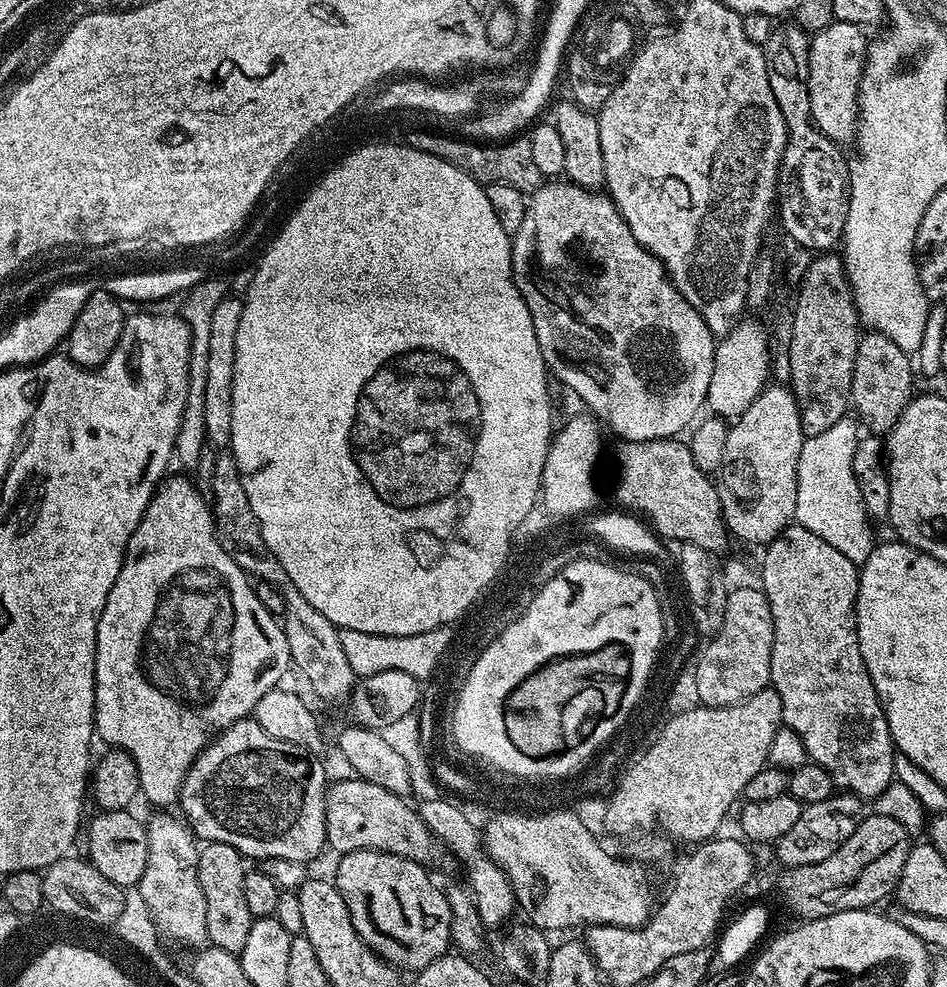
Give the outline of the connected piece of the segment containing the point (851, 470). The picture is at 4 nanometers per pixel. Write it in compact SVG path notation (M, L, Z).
M843 418L830 430L817 436L807 437L802 446L802 454L798 454L798 498L796 499L795 523L801 524L806 530L817 532L834 550L846 554L850 562L862 566L866 558L870 558L872 549L876 547L877 537L872 537L873 521L870 519L866 506L863 504L863 492L858 478L855 477L854 454L858 441L857 425Z

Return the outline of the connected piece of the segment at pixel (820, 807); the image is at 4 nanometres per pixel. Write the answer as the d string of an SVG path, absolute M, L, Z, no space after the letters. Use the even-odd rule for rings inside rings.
M838 792L823 802L805 805L797 825L777 841L777 852L783 867L813 865L828 858L854 832L864 817L864 802L852 793Z

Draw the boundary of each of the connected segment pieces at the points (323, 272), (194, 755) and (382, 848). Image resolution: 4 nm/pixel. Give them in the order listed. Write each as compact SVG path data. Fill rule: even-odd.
M368 142L368 151L362 151L352 159L341 159L328 175L328 180L313 192L311 199L300 210L296 219L283 229L279 243L272 251L263 249L260 265L248 284L248 296L243 297L244 309L238 321L238 338L234 338L234 411L230 414L230 455L237 462L242 487L246 490L250 509L260 524L261 536L266 546L282 562L283 569L297 586L299 593L310 605L328 618L337 629L362 630L362 634L386 634L387 636L405 636L406 634L422 634L426 630L455 625L475 602L480 588L498 574L500 561L505 560L508 547L512 545L514 525L522 522L529 509L529 494L534 491L534 480L539 476L544 450L547 447L548 430L554 426L552 406L548 398L548 365L542 358L542 350L538 346L538 334L534 334L534 322L530 318L530 310L518 290L512 277L512 237L502 230L494 209L490 206L487 187L479 184L470 174L458 170L458 166L450 166L450 162L442 162L442 158L434 158L434 154L426 154L422 150L414 150L407 143L378 144Z
M169 475L160 481L156 493L146 506L134 534L130 538L128 548L124 551L122 570L114 582L114 590L110 590L110 598L106 598L106 606L98 618L98 634L96 635L96 718L94 732L112 748L121 748L130 758L134 758L134 766L138 766L140 791L143 799L157 804L160 810L167 809L167 804L175 805L180 799L180 788L184 784L190 766L200 757L200 751L211 744L225 728L234 722L247 720L253 715L262 694L277 687L280 680L287 674L292 664L290 646L287 645L281 621L273 616L266 606L256 597L256 589L247 572L236 564L220 545L216 533L216 522L213 520L213 511L205 493L199 492L191 484L189 477Z
M359 778L351 780L337 780L329 783L325 794L326 802L326 838L327 847L333 848L336 854L346 852L385 852L401 856L407 860L413 860L425 866L432 866L436 855L442 852L435 834L427 828L426 822L420 817L415 807L408 805L409 801L403 796L391 793L382 786L375 785L370 781Z

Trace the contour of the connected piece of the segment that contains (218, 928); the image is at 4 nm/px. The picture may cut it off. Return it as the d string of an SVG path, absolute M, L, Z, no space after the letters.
M208 842L200 848L198 858L198 882L202 886L202 895L206 898L206 930L208 944L213 948L221 948L237 954L246 946L246 934L250 934L250 926L254 917L246 907L246 897L242 890L246 871L245 857L240 855L234 846Z

